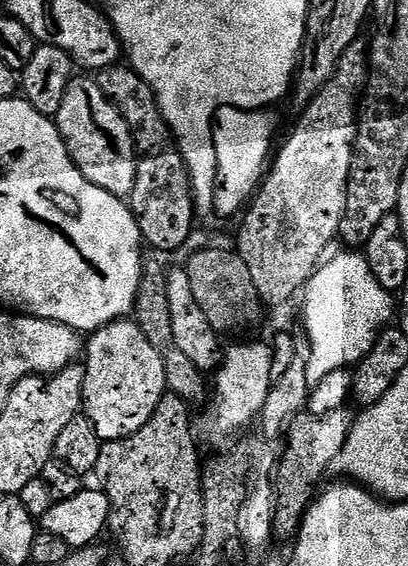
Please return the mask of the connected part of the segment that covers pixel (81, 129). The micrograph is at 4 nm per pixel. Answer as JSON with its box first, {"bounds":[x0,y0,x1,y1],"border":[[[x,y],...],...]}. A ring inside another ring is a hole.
{"bounds":[55,80,139,198],"border":[[[70,80],[63,102],[55,113],[55,123],[69,147],[77,169],[95,186],[122,198],[132,197],[139,153],[135,133],[120,108],[94,80]]]}

